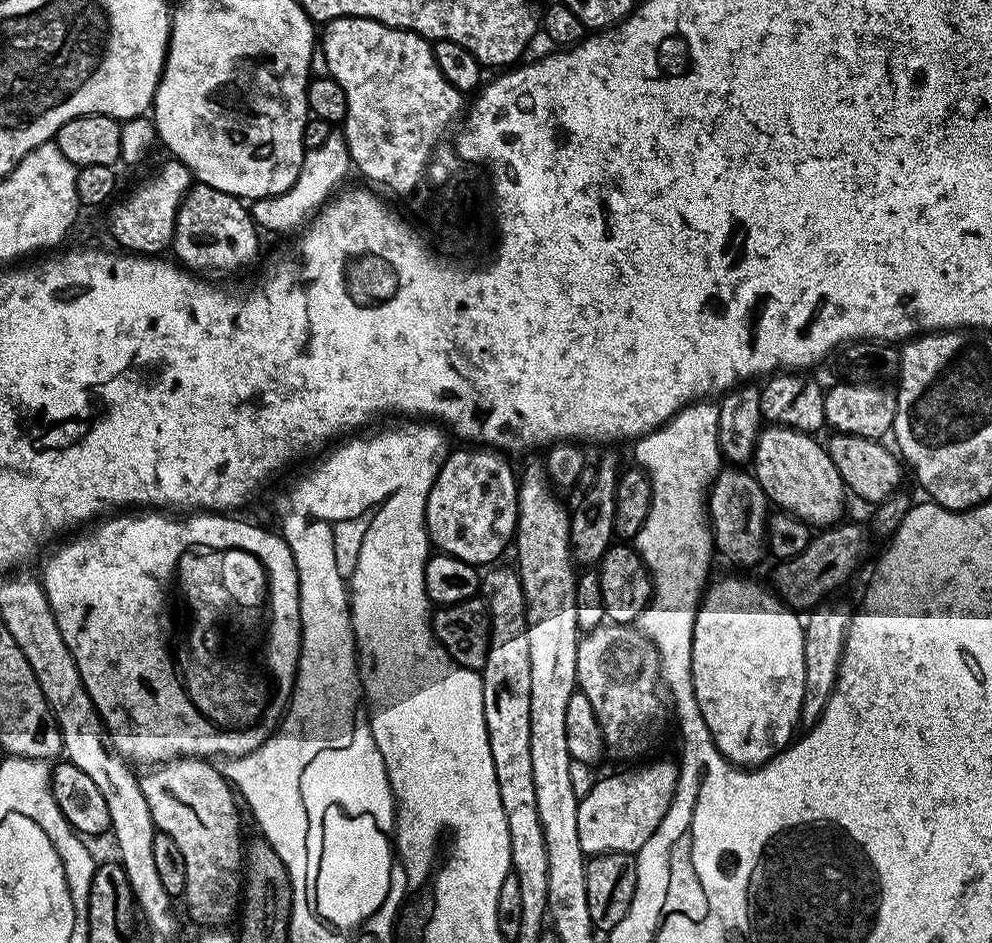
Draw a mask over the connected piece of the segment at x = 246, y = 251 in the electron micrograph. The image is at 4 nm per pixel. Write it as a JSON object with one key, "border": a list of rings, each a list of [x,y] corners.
{"border":[[[196,182],[180,204],[170,252],[189,272],[220,278],[216,276],[240,272],[247,264],[255,262],[256,251],[260,248],[259,234],[245,201],[222,190],[214,190],[214,186]]]}

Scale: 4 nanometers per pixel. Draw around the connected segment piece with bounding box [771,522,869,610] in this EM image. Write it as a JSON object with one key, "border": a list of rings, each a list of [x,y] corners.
{"border":[[[837,523],[835,526],[828,526],[821,534],[813,535],[812,540],[798,554],[798,558],[779,561],[775,566],[776,573],[772,576],[771,587],[775,595],[787,607],[793,610],[812,610],[823,605],[824,600],[839,584],[844,584],[856,572],[856,567],[864,560],[868,552],[869,533],[859,528],[856,524]]]}

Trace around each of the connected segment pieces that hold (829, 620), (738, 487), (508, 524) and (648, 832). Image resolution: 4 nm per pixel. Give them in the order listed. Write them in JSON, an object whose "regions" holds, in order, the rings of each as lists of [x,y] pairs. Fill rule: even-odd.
{"regions":[[[[820,606],[809,611],[804,624],[804,669],[806,670],[806,682],[802,694],[802,706],[800,707],[799,727],[810,730],[824,713],[824,708],[830,702],[830,694],[836,685],[838,666],[844,649],[844,639],[848,633],[849,609],[828,608]]],[[[728,466],[718,473],[708,489],[706,511],[715,551],[736,564],[756,564],[766,556],[770,501],[755,475],[740,471],[744,470]]],[[[460,446],[457,452],[447,453],[444,465],[440,468],[438,478],[426,498],[424,526],[433,549],[445,556],[453,556],[467,564],[492,566],[504,551],[509,551],[516,534],[516,515],[518,506],[518,476],[503,460],[501,453],[484,446]]],[[[656,760],[637,772],[620,772],[600,780],[578,800],[576,817],[580,845],[585,854],[635,853],[655,832],[676,792],[678,768],[668,760]]]]}

